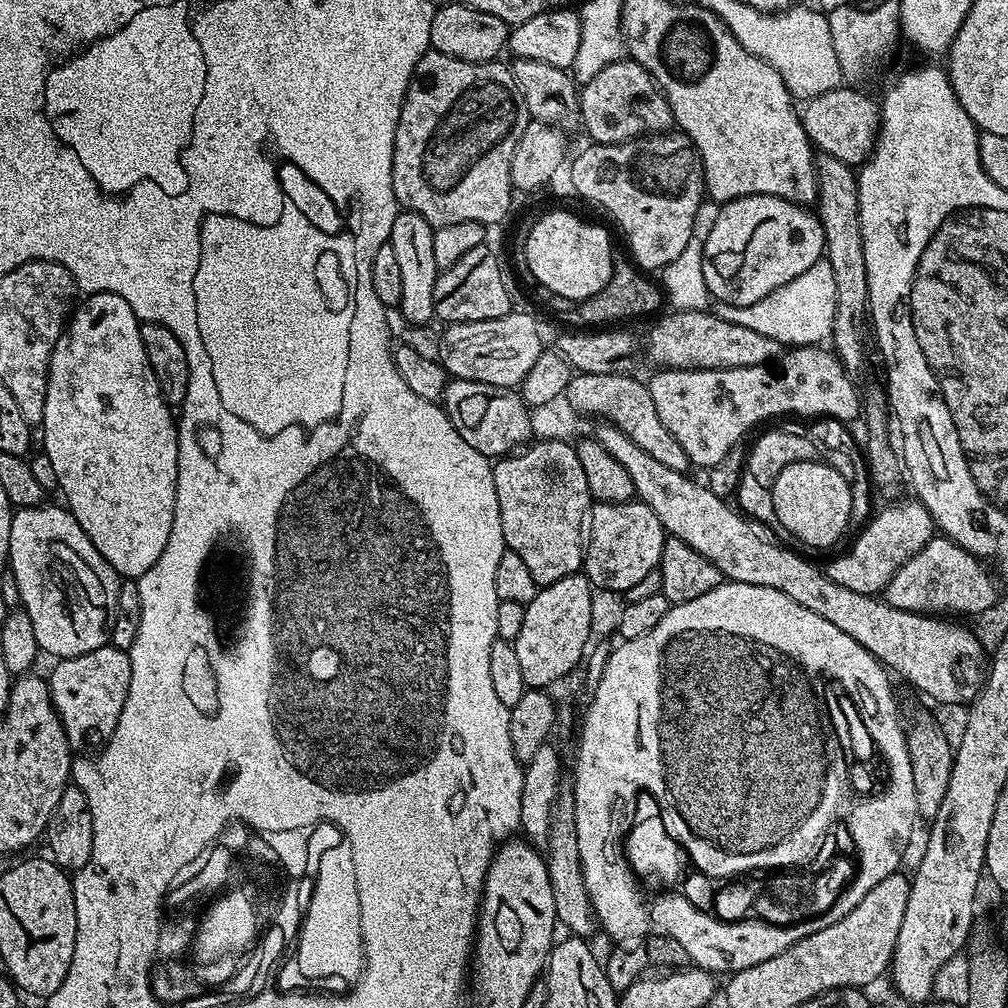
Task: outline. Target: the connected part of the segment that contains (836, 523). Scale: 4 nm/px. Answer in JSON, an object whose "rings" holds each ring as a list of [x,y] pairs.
{"rings":[[[819,459],[794,462],[794,466],[786,466],[786,470],[778,474],[771,490],[774,511],[785,533],[801,540],[808,548],[828,548],[838,543],[840,535],[850,527],[852,495],[848,479],[827,462]]]}

